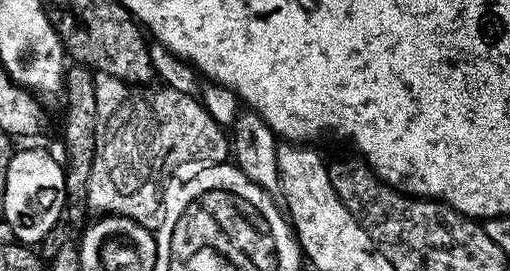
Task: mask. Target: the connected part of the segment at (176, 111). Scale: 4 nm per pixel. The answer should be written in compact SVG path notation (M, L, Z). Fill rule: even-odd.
M101 74L95 75L96 114L98 125L94 135L94 157L92 172L88 174L86 183L86 204L99 208L99 213L111 216L127 216L136 224L147 226L155 223L160 212L159 189L150 188L154 184L154 175L162 164L162 159L177 144L190 156L199 156L206 164L221 164L231 155L230 140L220 125L210 116L202 101L186 93L178 93L167 86L139 86L128 84L120 78L112 78Z

